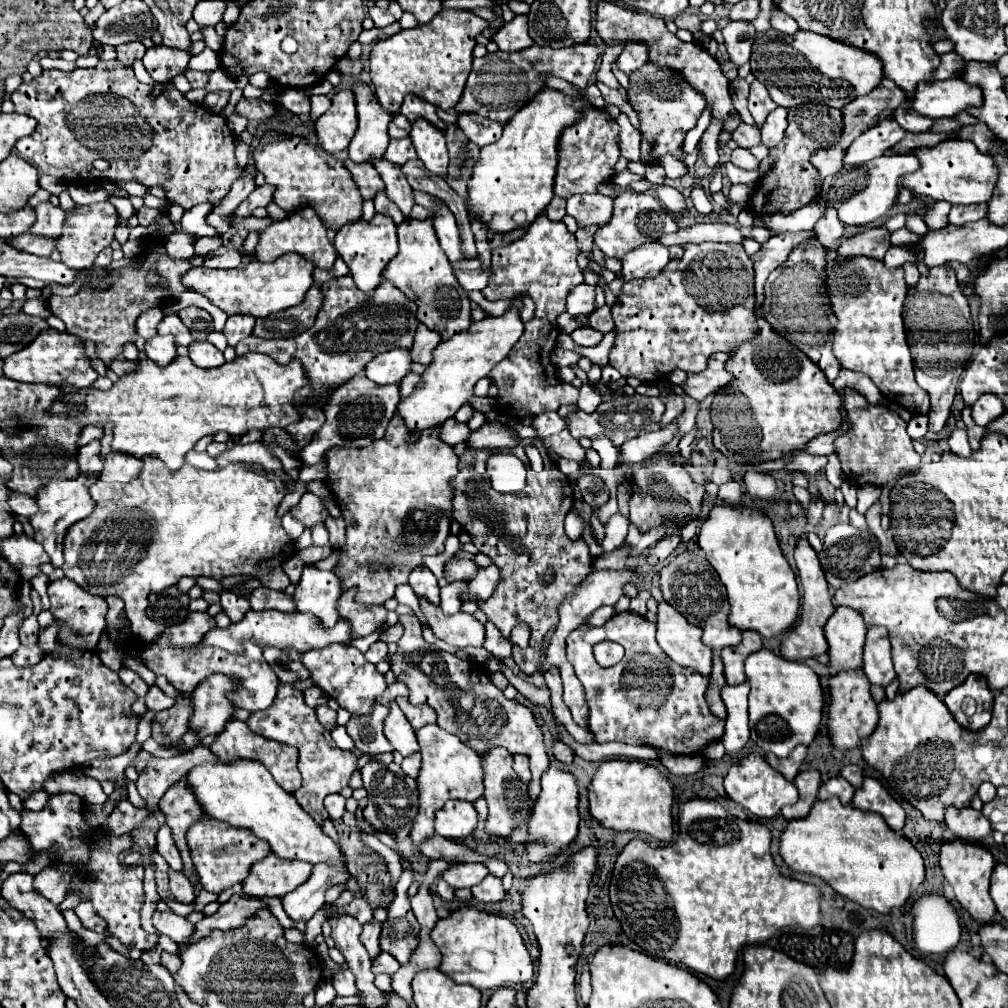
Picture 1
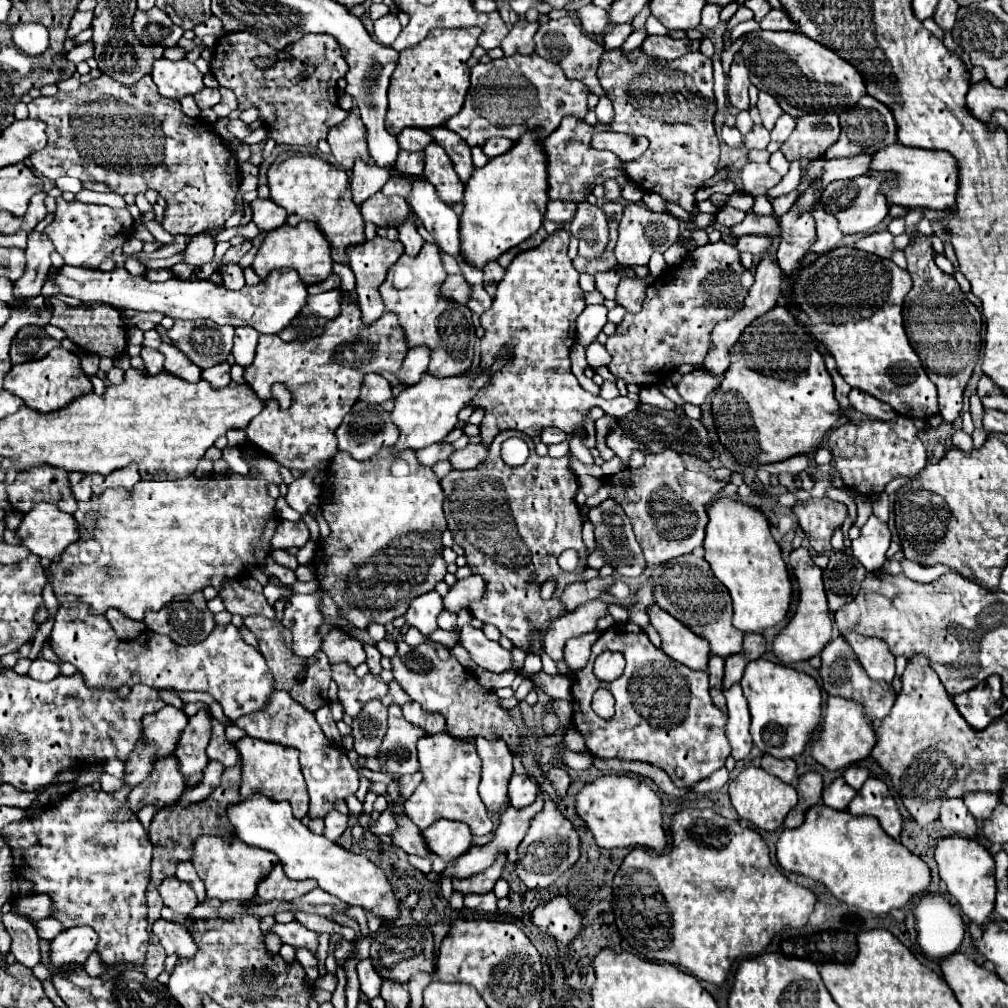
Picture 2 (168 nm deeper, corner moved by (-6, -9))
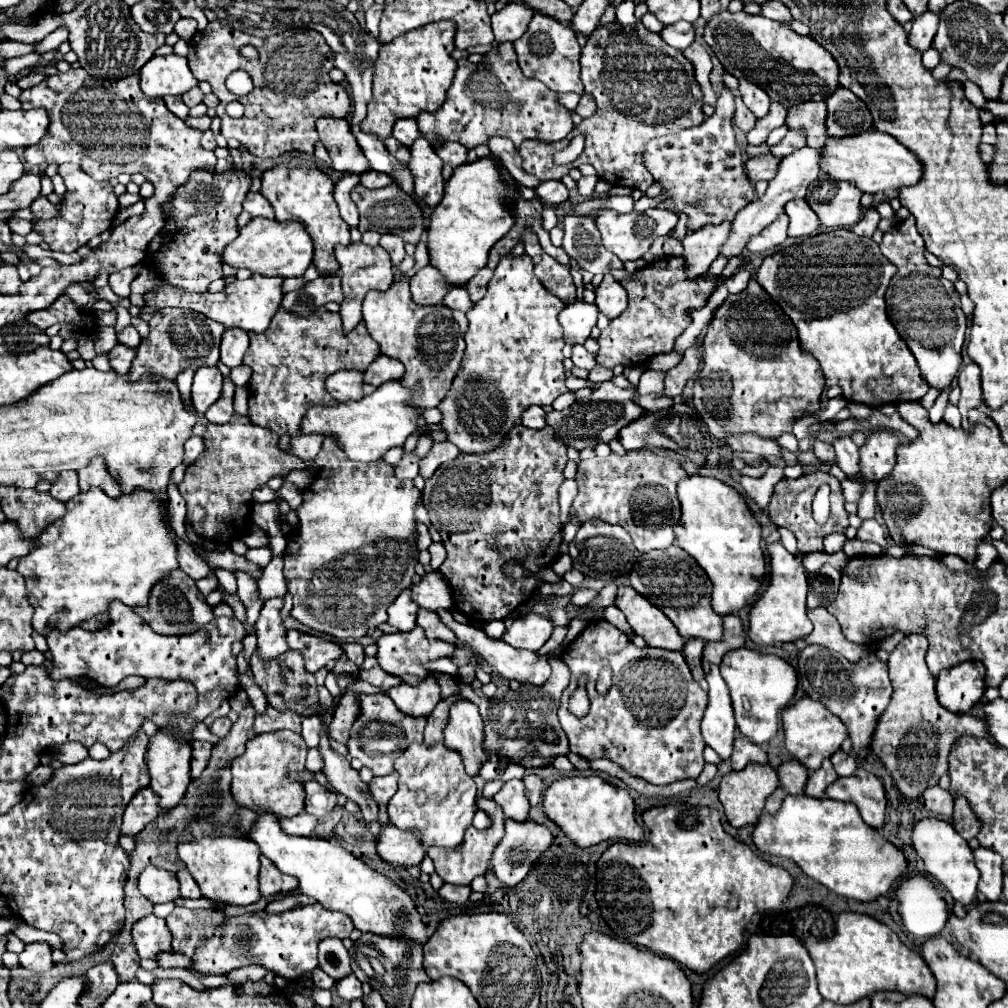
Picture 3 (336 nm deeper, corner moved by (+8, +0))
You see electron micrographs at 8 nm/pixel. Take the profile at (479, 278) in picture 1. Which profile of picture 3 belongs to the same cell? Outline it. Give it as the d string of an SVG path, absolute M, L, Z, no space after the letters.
M432 266L418 270L410 278L410 294L414 304L422 304L422 306L442 304L446 292L448 292L448 284L444 282L444 278L440 278L440 272Z

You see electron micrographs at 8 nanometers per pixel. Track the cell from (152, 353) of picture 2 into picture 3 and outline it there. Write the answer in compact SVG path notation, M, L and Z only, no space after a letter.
M114 346L110 352L108 352L108 362L110 362L110 368L116 372L116 374L126 374L130 370L130 364L132 364L132 358L134 358L134 350L128 348L128 346Z

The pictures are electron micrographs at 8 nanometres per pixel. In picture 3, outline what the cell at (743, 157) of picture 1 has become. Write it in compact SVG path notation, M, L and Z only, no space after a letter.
M762 154L762 156L750 158L748 164L746 164L748 178L750 178L752 182L772 180L772 176L774 176L776 170L778 170L780 160L782 160L782 158L778 158L778 156L774 156L774 154Z

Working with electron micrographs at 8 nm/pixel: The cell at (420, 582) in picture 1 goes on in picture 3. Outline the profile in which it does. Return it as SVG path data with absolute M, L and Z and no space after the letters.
M408 588L388 608L388 624L400 632L410 632L416 626L416 612L418 612L418 606L412 604L410 588Z

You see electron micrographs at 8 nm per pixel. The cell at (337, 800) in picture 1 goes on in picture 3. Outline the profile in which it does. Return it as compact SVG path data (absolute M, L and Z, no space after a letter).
M302 812L300 816L294 816L294 818L280 818L278 822L280 822L282 830L292 836L310 836L318 824L318 820L306 812Z

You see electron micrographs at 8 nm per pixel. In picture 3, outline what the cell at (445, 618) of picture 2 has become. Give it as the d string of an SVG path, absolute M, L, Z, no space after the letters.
M418 610L416 624L424 630L424 634L428 638L436 638L436 640L444 640L444 642L456 642L456 636L452 634L452 630L448 630L444 624L440 624L436 612Z

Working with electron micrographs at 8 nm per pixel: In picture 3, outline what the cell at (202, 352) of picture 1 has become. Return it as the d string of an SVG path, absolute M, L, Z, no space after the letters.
M200 368L194 374L194 384L192 384L192 402L200 414L212 406L220 394L222 394L222 374L218 368Z

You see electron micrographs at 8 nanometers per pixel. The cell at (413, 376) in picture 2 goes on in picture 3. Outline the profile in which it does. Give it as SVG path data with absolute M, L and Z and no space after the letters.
M378 356L364 372L364 384L382 386L388 380L400 380L404 374L404 366L398 360L392 360L388 356Z

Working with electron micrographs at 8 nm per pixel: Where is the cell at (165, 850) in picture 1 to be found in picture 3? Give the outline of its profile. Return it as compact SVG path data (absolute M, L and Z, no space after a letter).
M180 870L176 876L178 876L178 882L180 882L182 898L200 898L202 896L196 880L192 878L192 874L188 870Z

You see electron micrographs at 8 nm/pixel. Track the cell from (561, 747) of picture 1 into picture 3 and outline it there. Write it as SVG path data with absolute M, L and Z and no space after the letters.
M528 774L524 778L524 786L526 786L526 798L530 802L530 806L536 806L542 800L542 792L544 792L544 782L536 776L536 774Z

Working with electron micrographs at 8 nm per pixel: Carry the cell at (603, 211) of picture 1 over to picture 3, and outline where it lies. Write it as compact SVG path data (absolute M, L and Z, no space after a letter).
M566 216L564 218L564 250L578 262L582 270L592 274L608 274L624 264L602 246L600 232L590 216Z

